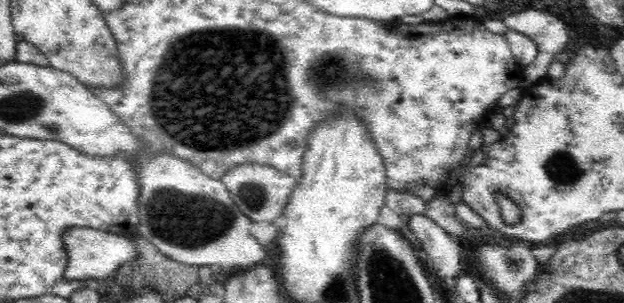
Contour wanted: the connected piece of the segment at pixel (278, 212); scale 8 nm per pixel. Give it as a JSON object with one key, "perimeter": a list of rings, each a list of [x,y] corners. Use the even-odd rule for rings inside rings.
{"perimeter":[[[243,163],[229,169],[220,179],[229,190],[239,209],[253,222],[280,222],[283,218],[291,190],[298,182],[296,177],[287,175],[272,166],[260,163]]]}

